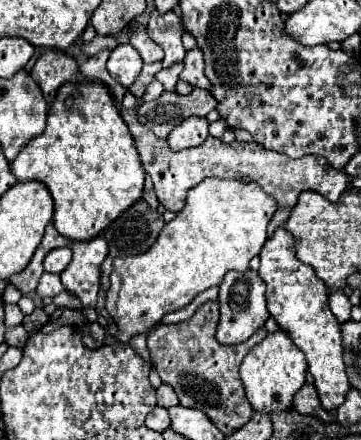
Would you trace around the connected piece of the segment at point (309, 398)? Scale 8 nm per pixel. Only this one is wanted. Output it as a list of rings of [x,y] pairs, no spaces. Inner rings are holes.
[[[303,385],[301,391],[297,391],[297,395],[293,399],[293,409],[297,409],[301,415],[311,415],[311,417],[317,417],[317,419],[321,419],[325,423],[331,421],[331,415],[329,415],[329,411],[325,411],[321,407],[317,391],[315,391],[313,385]]]

